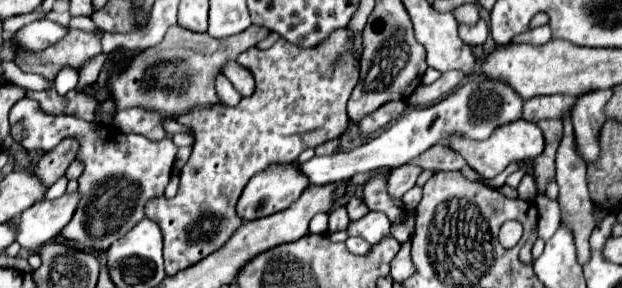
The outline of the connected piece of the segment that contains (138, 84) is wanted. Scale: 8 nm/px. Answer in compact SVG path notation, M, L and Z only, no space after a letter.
M172 26L166 32L166 38L158 46L144 50L142 54L134 56L124 68L112 72L110 76L112 100L116 102L118 110L134 108L134 106L156 110L166 116L166 126L164 126L166 132L190 134L190 128L180 126L174 118L196 106L220 104L218 94L214 90L214 78L218 74L218 68L228 60L236 60L238 54L242 54L250 46L256 46L266 36L268 36L268 30L262 26L250 26L246 28L246 32L240 32L222 40L210 38L208 34L188 32L180 26Z

